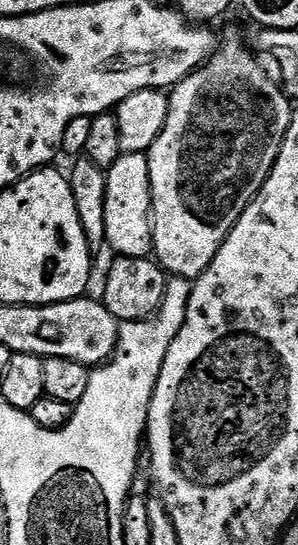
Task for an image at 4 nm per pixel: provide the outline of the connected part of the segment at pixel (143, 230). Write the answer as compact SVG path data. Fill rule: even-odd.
M124 153L106 171L106 207L104 208L104 240L107 248L113 249L113 254L122 257L146 257L152 253L152 188L150 187L150 173L148 171L148 158L142 153Z

